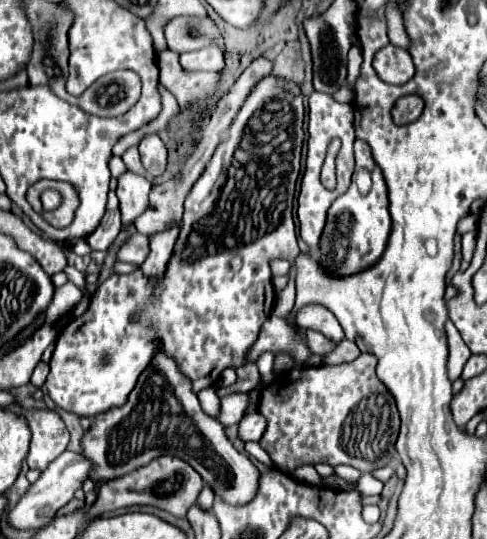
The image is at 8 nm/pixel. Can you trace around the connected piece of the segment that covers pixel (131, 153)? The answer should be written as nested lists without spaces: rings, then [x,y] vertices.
[[[129,149],[125,155],[123,155],[123,161],[125,161],[125,165],[127,165],[127,169],[129,171],[135,171],[135,173],[139,173],[139,175],[147,175],[147,171],[145,171],[145,167],[141,165],[141,159],[139,159],[139,151],[137,149]]]

